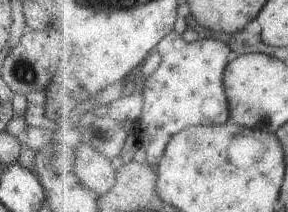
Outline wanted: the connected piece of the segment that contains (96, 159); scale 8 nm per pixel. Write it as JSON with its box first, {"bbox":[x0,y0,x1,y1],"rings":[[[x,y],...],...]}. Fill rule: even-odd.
{"bbox":[75,142,118,196],"rings":[[[78,142],[77,145],[75,172],[84,185],[102,196],[111,192],[118,183],[117,170],[112,166],[112,159],[83,142]]]}

